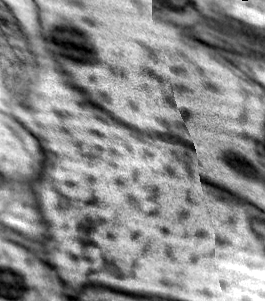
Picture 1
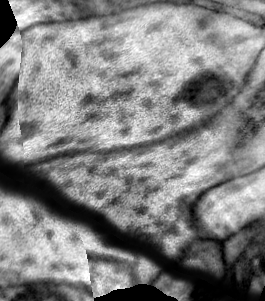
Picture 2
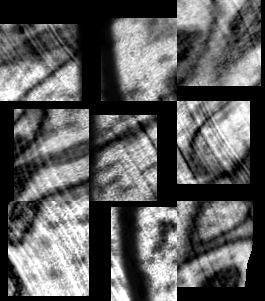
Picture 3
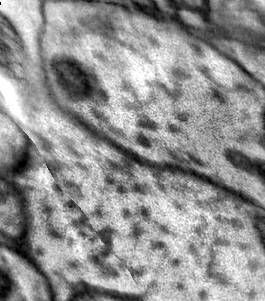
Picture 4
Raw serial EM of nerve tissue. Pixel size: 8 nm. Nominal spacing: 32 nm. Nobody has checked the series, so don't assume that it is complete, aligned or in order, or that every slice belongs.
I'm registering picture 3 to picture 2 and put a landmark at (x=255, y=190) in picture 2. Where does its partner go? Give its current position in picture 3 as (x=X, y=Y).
(x=235, y=119)

